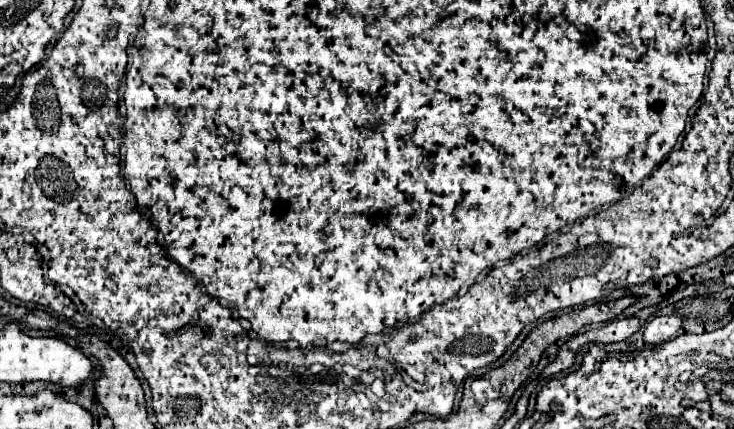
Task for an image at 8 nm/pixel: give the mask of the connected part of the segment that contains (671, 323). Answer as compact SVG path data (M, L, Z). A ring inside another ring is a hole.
M668 315L668 317L656 317L652 319L646 329L644 329L644 341L650 345L658 345L658 343L666 343L670 341L682 327L682 319L676 315Z

